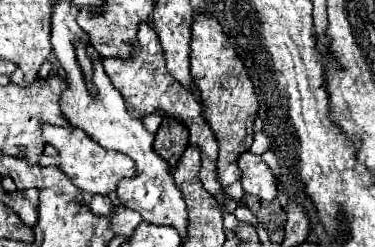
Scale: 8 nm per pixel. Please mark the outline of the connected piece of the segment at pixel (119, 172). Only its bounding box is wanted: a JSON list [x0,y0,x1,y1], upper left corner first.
[41,123,135,195]

